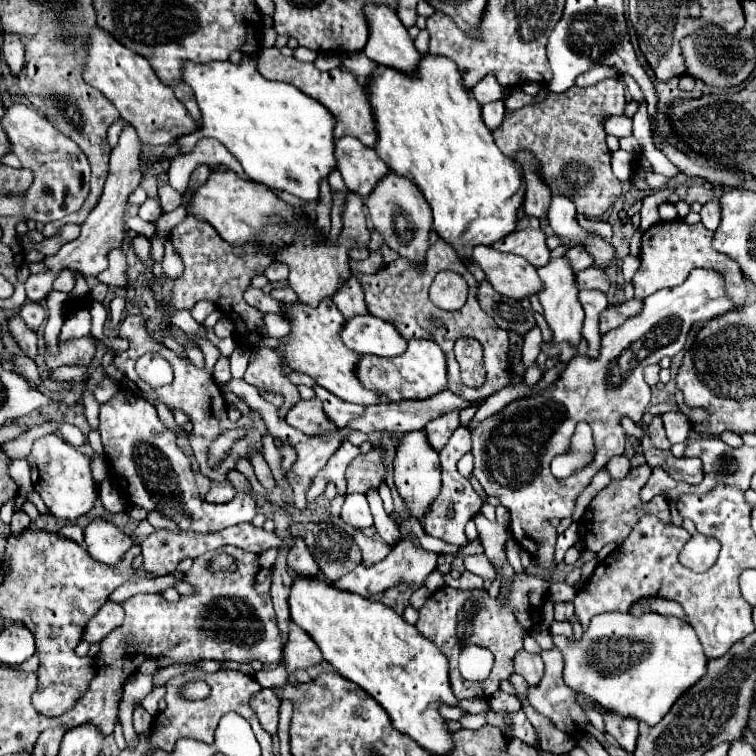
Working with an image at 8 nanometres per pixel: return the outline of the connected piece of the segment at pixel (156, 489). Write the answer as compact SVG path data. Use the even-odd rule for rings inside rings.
M119 389L117 395L113 395L107 403L101 405L101 413L99 413L99 433L103 439L103 447L105 447L105 455L109 461L109 467L115 475L113 477L123 491L127 491L131 503L141 505L145 511L161 511L165 515L169 515L171 519L175 519L179 523L181 529L191 529L191 531L219 531L225 529L229 525L237 525L243 521L251 521L257 515L257 503L253 499L253 495L249 491L239 491L235 495L235 499L227 505L207 505L205 501L197 499L197 491L195 491L195 479L193 479L193 471L191 471L191 463L189 459L181 453L179 445L177 445L177 435L173 431L169 431L161 419L157 417L157 411L151 403L143 401L143 397Z

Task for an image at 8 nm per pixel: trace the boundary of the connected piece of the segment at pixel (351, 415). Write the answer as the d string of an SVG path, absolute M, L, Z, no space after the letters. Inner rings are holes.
M315 385L313 387L315 395L319 397L325 397L323 399L323 409L325 409L325 415L327 419L337 427L337 429L345 429L347 423L351 419L357 419L363 415L365 407L363 405L357 405L357 403L347 403L347 401L341 401L337 395L333 395L331 391Z

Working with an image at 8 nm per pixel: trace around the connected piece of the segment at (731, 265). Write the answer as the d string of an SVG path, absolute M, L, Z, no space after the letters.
M675 219L675 221L661 221L661 223L649 227L643 233L639 259L641 259L641 267L633 277L635 299L639 299L639 301L643 301L645 297L649 297L661 289L681 285L687 279L687 275L697 267L705 267L705 269L713 269L713 271L721 273L725 279L727 297L737 307L747 299L747 287L745 287L745 279L743 279L739 265L731 257L711 249L711 231L703 223L687 225L681 219Z

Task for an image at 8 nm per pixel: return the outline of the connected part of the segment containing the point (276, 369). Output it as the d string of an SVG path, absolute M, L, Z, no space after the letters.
M255 349L249 359L249 367L245 371L245 381L261 391L271 391L277 395L283 395L283 405L277 409L279 419L285 419L287 411L301 399L297 393L297 387L287 381L283 375L283 361L273 349Z

